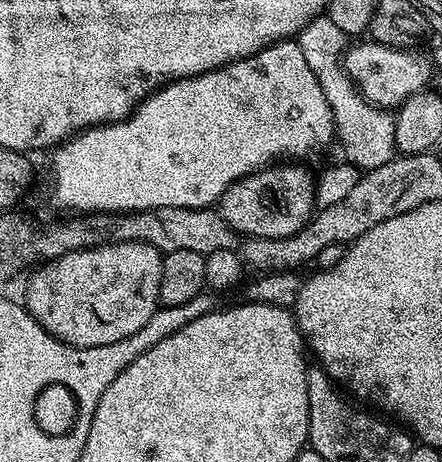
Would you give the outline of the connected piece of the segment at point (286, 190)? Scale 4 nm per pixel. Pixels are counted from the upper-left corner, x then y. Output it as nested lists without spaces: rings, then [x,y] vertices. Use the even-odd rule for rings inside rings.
[[[276,163],[235,181],[220,197],[220,218],[244,237],[282,239],[297,233],[313,216],[316,183],[312,173],[296,165],[299,164]]]

